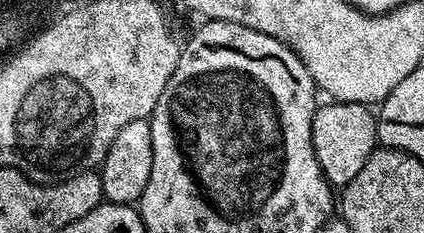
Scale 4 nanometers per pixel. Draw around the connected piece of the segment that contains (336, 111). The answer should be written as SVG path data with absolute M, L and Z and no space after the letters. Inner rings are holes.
M340 100L320 103L313 114L313 150L325 178L333 186L346 186L357 178L361 166L371 157L379 144L377 116L368 105Z

